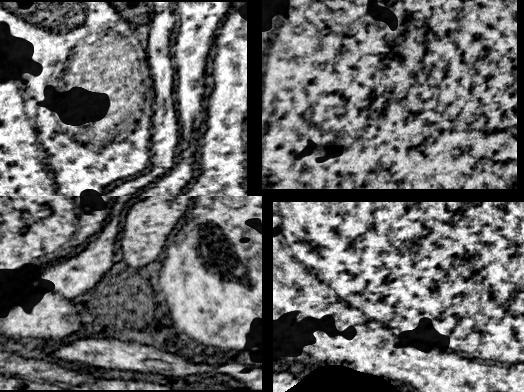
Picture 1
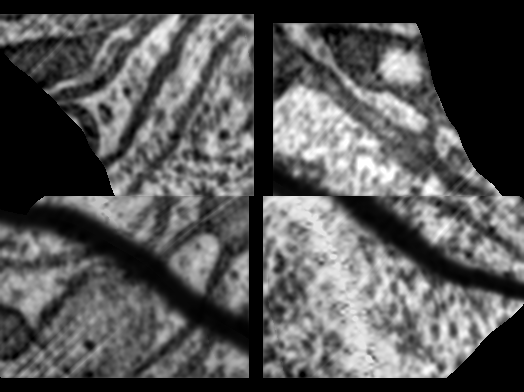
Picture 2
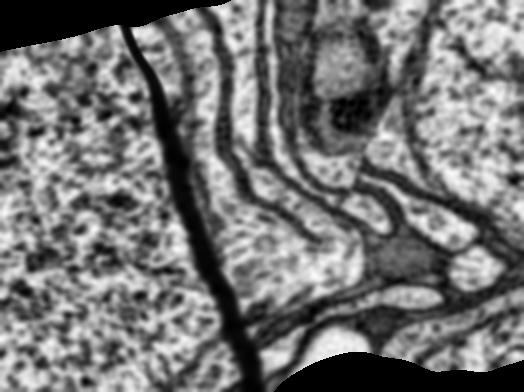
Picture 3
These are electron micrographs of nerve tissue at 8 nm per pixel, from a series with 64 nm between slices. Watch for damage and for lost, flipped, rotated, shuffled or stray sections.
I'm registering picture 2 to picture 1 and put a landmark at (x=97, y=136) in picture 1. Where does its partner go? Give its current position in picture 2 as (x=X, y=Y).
(x=130, y=294)

